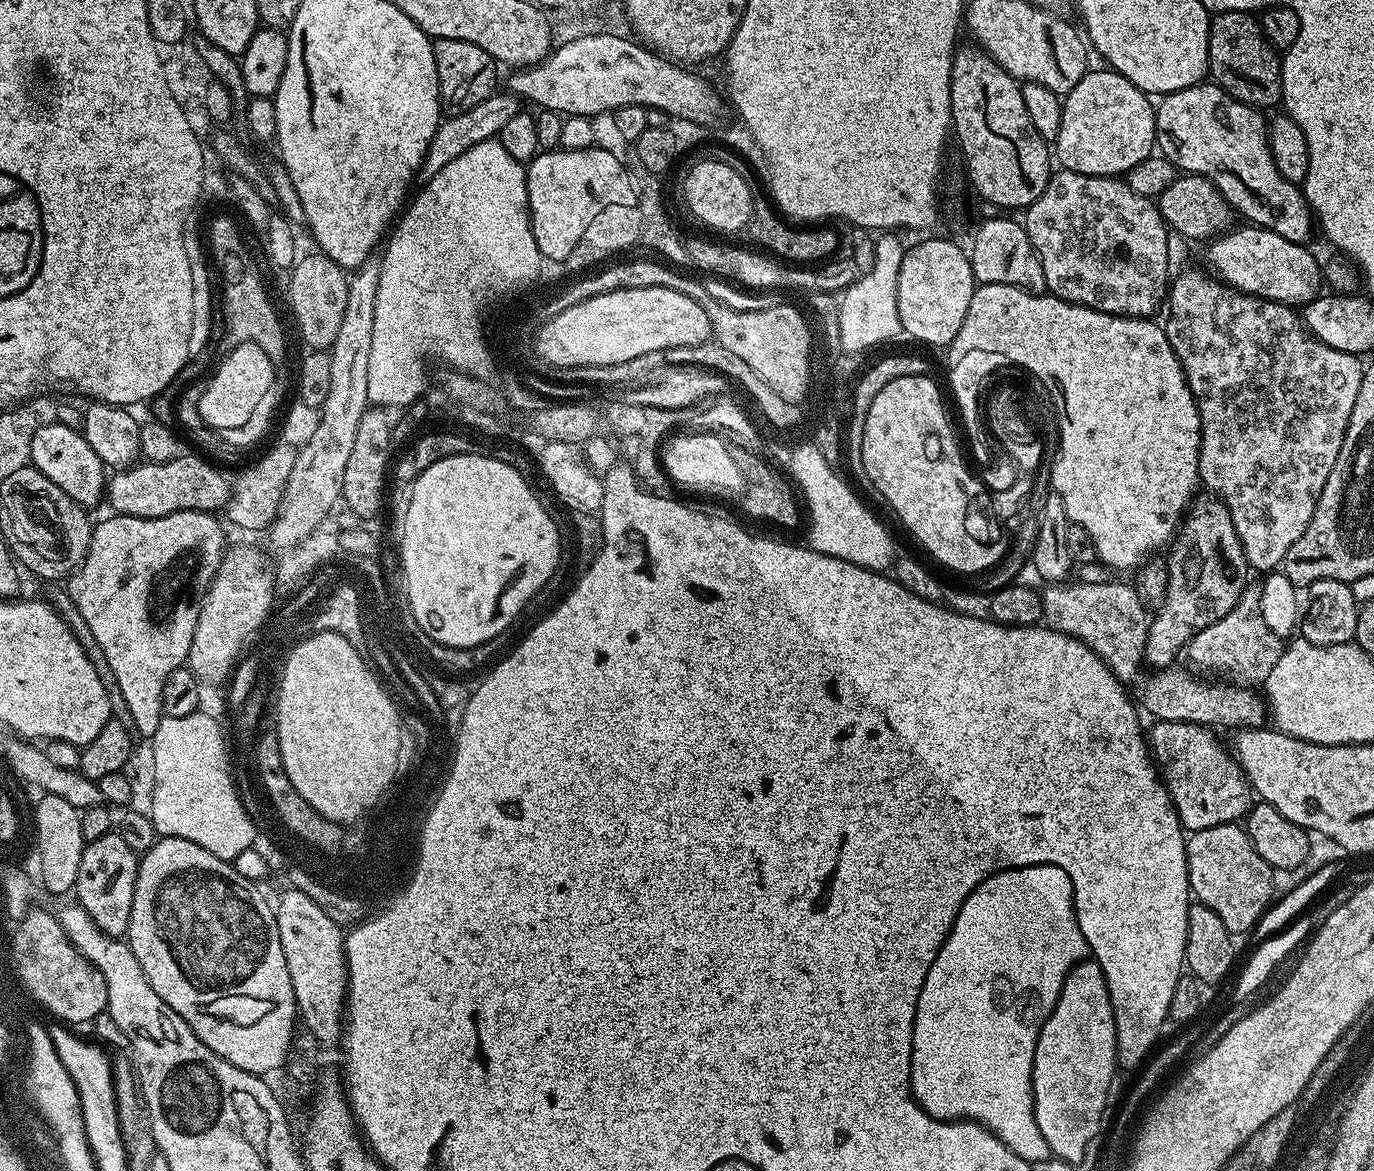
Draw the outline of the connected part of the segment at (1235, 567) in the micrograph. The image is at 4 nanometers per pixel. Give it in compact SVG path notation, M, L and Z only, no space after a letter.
M1197 499L1191 505L1171 549L1173 552L1166 559L1169 578L1166 598L1149 623L1142 653L1143 661L1154 670L1171 667L1177 661L1178 652L1181 653L1196 634L1221 621L1237 605L1248 584L1248 559L1230 512L1220 500L1207 499Z

